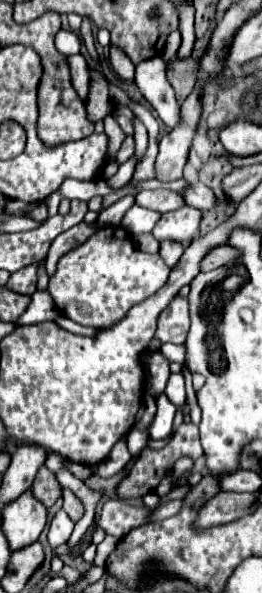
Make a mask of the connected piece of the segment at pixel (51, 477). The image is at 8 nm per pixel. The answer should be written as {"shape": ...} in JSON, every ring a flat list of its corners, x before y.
{"shape":[[42,466,42,470,38,472,38,476,34,480,34,486,30,490,38,500,42,500,42,504,46,508,50,508,62,494,62,486,56,480,56,474,50,472,46,466]]}

